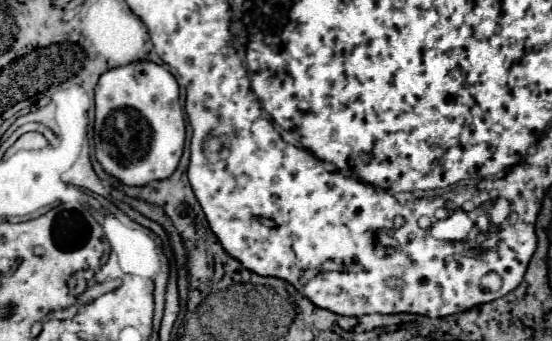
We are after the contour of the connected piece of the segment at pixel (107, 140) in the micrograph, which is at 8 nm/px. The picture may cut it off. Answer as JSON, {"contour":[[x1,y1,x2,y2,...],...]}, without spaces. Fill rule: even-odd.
{"contour":[[136,61,126,67,116,67,106,71,96,85,96,123,94,123,94,143,96,159,102,169,116,177,120,183,130,187,144,187,154,179,168,179,182,157,186,139,184,113,178,101,178,83,174,75,156,63]]}

